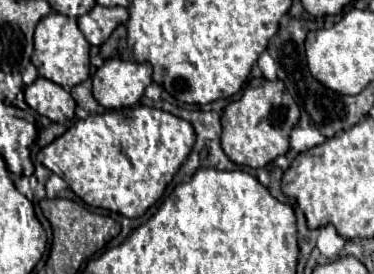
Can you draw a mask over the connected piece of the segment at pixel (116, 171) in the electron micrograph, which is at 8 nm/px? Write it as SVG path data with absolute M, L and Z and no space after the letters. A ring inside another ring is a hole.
M135 106L77 120L63 136L39 152L39 160L45 168L61 176L85 204L123 214L127 218L139 218L163 196L167 184L173 180L179 166L187 160L193 144L195 130L187 120L151 106Z

